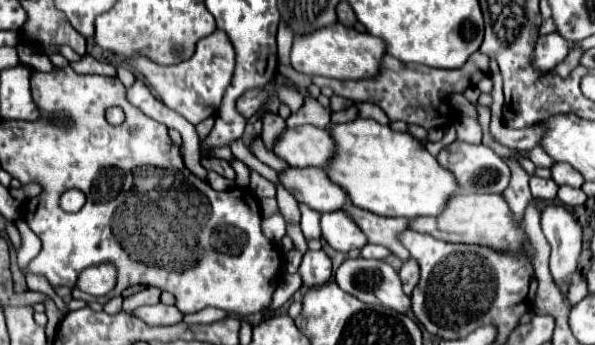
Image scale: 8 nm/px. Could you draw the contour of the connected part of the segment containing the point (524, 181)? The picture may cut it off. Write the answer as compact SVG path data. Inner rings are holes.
M505 159L507 163L509 163L509 167L511 167L511 183L509 183L509 187L503 191L503 197L507 199L507 203L509 203L509 207L513 209L513 213L515 213L515 217L523 217L521 213L525 211L525 207L527 207L527 203L529 203L529 199L531 199L531 191L529 191L529 175L515 163L515 161L509 161L509 159Z

